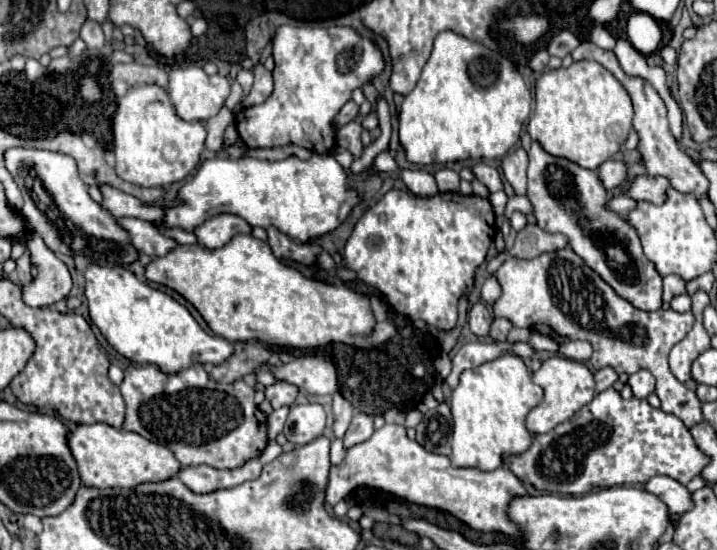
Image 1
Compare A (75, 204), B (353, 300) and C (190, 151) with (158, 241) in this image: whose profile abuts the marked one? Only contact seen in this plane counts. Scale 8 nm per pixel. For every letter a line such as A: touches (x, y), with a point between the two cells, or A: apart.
A: touches (129, 236)
B: touches (166, 253)
C: apart

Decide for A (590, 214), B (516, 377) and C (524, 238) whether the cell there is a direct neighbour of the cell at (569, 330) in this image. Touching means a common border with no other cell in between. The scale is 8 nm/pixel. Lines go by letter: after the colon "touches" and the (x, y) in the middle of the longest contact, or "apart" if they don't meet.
A: touches (609, 284)
B: apart
C: touches (540, 254)

